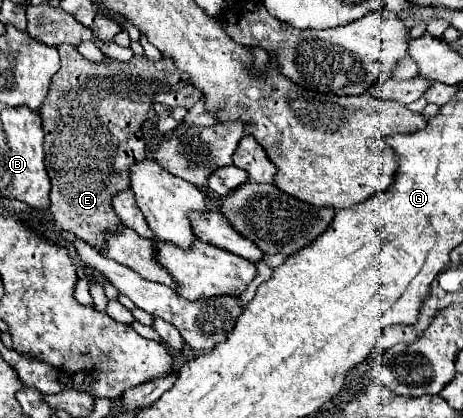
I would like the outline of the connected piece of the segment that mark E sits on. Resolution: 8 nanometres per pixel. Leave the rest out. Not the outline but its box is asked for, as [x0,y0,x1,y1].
[39,44,201,250]

